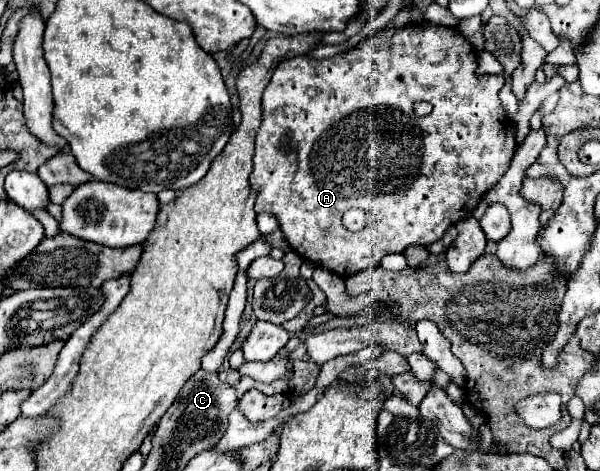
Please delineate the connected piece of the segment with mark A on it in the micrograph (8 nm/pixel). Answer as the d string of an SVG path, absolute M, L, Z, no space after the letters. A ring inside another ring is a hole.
M413 23L409 27L397 29L391 43L377 45L375 37L361 41L355 49L347 53L339 53L329 59L311 59L309 55L283 59L263 93L263 123L259 127L259 135L255 139L255 157L253 157L253 173L251 173L251 191L255 193L255 211L257 213L273 213L281 225L281 231L291 245L291 249L309 259L319 267L327 267L329 271L349 277L359 271L371 269L379 265L379 261L389 253L401 253L409 245L431 245L443 237L449 225L469 217L477 207L477 201L483 197L487 189L497 185L499 177L503 177L509 169L509 163L515 155L515 129L507 119L507 113L499 101L499 89L503 87L505 79L501 75L481 75L477 71L477 55L475 47L453 27L433 25L433 23ZM417 101L431 101L433 111L427 117L417 117L413 107ZM359 207L367 213L367 225L361 233L351 233L343 223L341 217L347 209Z

